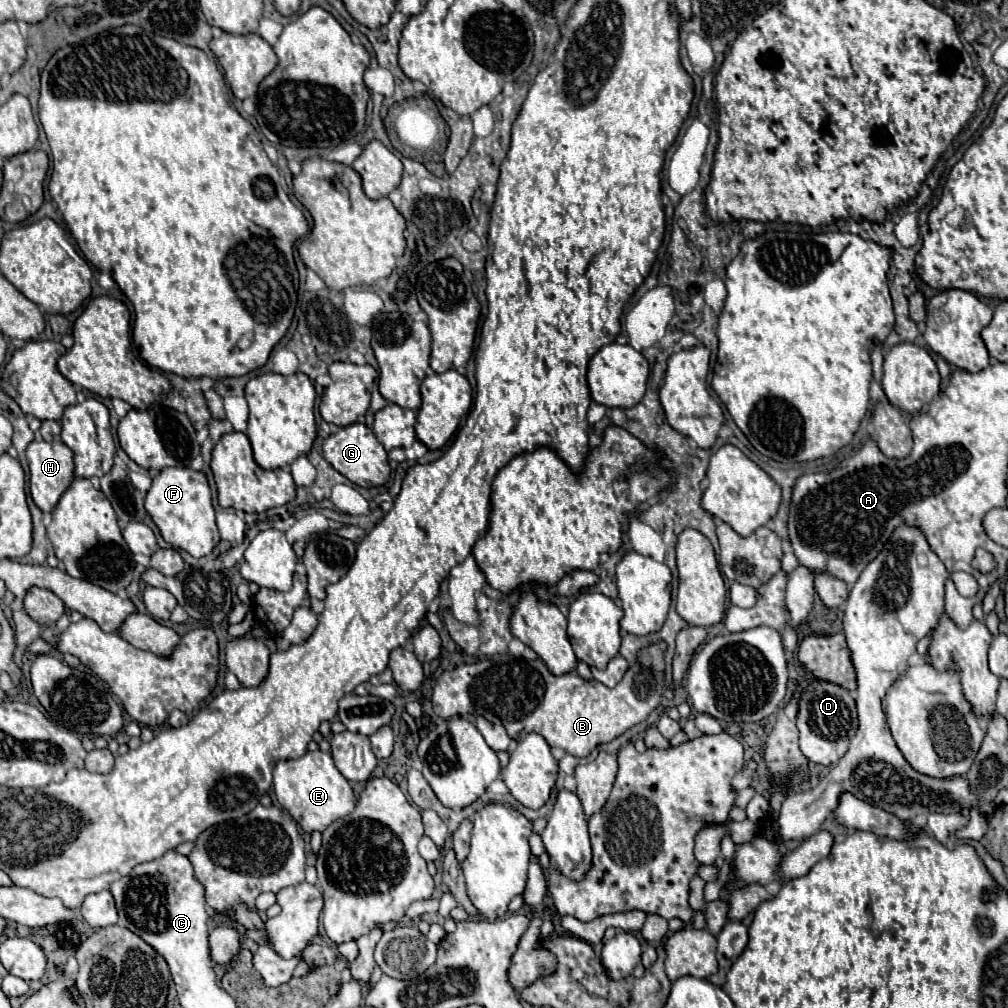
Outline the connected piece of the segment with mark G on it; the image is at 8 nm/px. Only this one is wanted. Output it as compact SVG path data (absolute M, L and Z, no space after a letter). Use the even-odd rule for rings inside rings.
M350 424L340 428L336 434L330 434L324 440L324 458L336 468L340 474L344 474L350 482L362 486L362 488L374 488L382 486L390 478L390 466L388 466L388 454L384 446L374 436L372 428L366 424Z

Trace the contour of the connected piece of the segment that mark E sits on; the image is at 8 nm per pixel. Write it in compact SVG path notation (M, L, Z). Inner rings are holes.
M306 752L302 758L278 762L274 768L274 792L281 808L286 808L290 816L308 834L314 830L324 832L340 816L346 816L356 806L356 796L350 782L338 772L334 760L328 752Z

